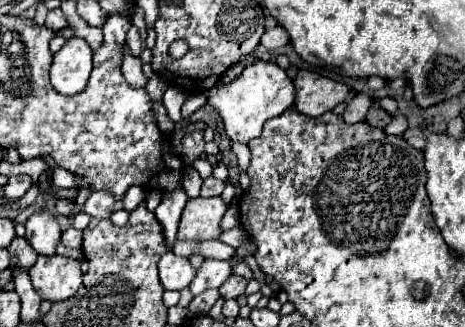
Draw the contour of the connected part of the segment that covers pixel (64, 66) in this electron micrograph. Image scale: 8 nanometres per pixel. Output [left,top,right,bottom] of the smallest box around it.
[50,38,92,96]

